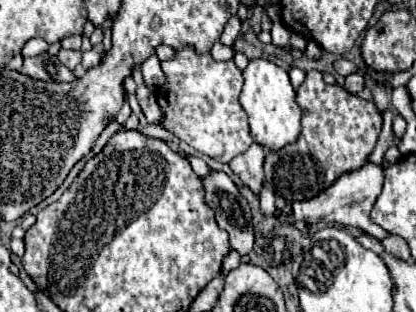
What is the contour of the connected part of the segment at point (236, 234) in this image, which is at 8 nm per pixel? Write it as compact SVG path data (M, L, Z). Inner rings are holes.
M211 172L203 178L205 198L215 210L215 218L219 228L227 230L229 244L241 256L249 254L255 244L253 224L251 224L251 210L247 200L241 196L239 188L233 180L223 172Z

